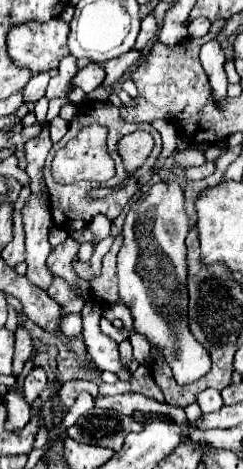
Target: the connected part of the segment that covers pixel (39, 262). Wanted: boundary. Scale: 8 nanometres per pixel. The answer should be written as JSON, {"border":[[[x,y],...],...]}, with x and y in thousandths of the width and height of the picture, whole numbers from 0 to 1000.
{"border":[[[128,414],[111,439],[95,443],[95,478],[111,499],[111,593],[169,618],[193,618],[218,597],[218,584],[193,571],[193,546],[210,542],[210,456],[193,443],[193,426]]]}

